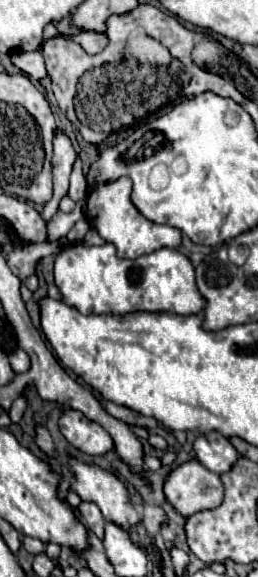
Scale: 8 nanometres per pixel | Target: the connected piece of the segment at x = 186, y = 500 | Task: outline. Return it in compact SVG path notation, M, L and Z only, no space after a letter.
M197 459L175 467L163 485L165 497L171 507L189 517L199 511L217 509L223 503L223 483L217 473L205 469Z

